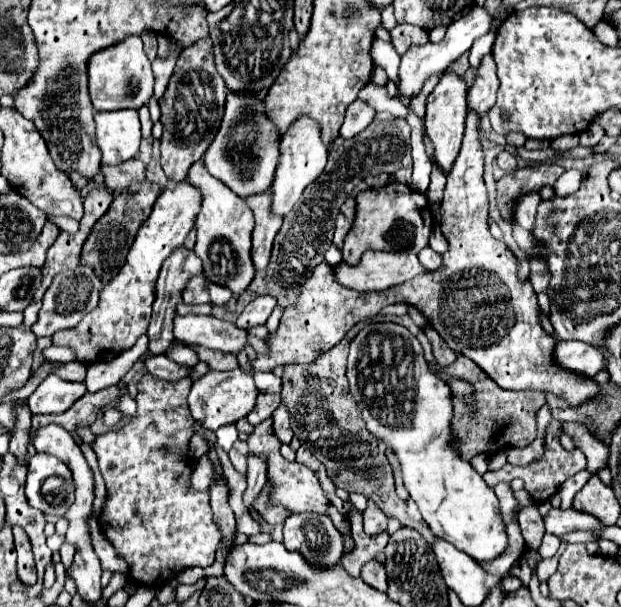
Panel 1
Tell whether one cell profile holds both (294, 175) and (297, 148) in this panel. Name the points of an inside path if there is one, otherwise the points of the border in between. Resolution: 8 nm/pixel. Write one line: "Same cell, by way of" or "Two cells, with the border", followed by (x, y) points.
Same cell, by way of (299, 162)

